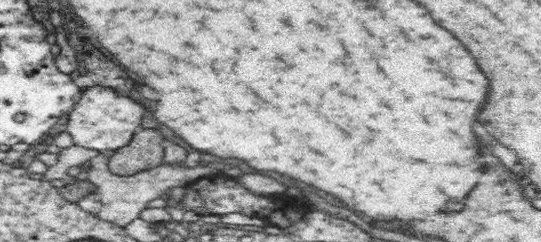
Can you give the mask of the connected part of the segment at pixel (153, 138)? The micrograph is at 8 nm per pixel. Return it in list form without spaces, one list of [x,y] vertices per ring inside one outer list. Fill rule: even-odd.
[[[142,129],[114,155],[108,158],[108,167],[116,175],[132,175],[162,163],[162,135],[154,129]]]

